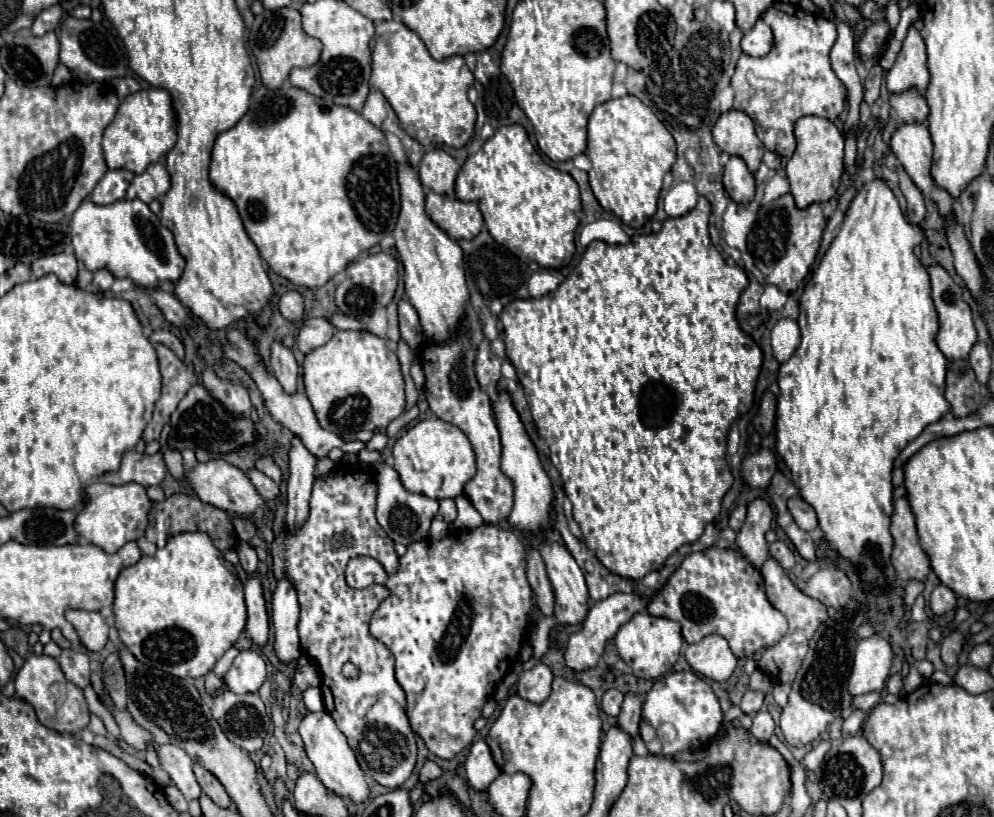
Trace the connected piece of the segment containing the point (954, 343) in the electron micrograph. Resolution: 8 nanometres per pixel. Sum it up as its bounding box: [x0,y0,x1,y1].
[927,265,977,361]

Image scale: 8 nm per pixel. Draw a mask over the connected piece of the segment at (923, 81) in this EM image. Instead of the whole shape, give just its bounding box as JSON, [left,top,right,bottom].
[887,25,929,93]

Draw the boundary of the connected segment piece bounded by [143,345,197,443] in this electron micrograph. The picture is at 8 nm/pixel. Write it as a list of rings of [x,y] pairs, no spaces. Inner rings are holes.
[[[155,345],[155,351],[157,351],[159,365],[161,365],[163,391],[161,391],[159,401],[155,403],[153,419],[147,425],[147,429],[143,431],[145,443],[159,439],[161,429],[165,423],[169,423],[169,417],[177,409],[177,403],[183,399],[183,395],[189,391],[189,387],[197,383],[197,375],[193,373],[193,369],[189,365],[185,365],[181,359],[177,359],[177,355],[171,349],[167,349],[163,345]]]

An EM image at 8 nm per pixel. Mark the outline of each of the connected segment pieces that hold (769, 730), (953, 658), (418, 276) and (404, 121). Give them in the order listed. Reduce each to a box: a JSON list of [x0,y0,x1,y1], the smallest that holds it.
[[751,711,775,739],[941,631,965,667],[393,163,469,339],[369,21,475,147]]

